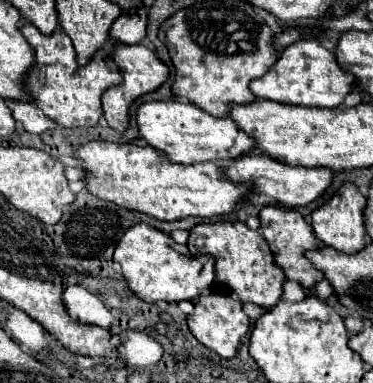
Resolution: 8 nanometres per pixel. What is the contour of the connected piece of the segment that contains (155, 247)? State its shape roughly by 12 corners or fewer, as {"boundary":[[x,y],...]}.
{"boundary":[[134,224],[114,262],[146,302],[196,300],[214,258]]}

